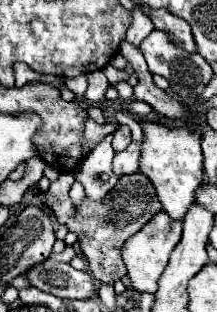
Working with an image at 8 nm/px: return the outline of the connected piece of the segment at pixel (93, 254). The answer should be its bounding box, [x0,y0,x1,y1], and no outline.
[40,173,162,283]

